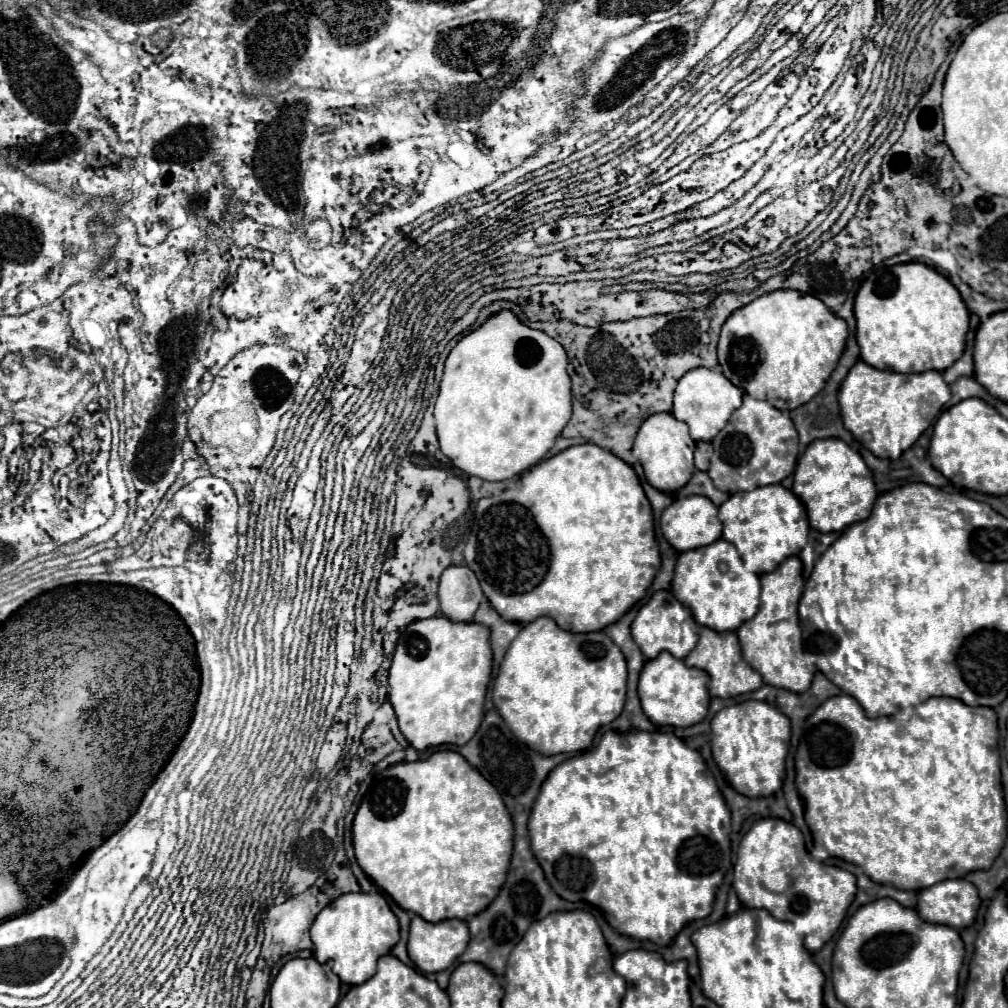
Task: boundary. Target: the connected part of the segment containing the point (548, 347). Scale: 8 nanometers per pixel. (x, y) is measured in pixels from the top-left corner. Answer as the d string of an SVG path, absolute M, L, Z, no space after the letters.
M512 311L488 317L478 329L462 337L444 363L434 421L442 453L464 473L484 481L504 481L530 469L554 447L572 415L572 383L564 347L544 331L530 329Z

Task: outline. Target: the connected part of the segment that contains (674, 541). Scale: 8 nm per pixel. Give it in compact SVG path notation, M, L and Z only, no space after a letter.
M690 495L690 497L676 499L670 507L664 509L660 527L668 543L678 551L690 551L692 547L704 547L708 543L714 543L722 535L722 521L718 519L718 509L704 495Z

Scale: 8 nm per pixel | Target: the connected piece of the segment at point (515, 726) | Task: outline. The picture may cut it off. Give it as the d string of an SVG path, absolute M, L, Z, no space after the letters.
M540 617L528 625L524 625L520 629L520 635L512 641L512 647L508 649L508 655L504 657L504 663L500 665L500 671L498 671L498 677L494 681L494 689L492 689L492 701L498 709L498 713L502 715L502 719L506 721L506 725L512 729L512 733L522 741L526 743L528 747L540 751L542 755L554 755L554 753L576 753L576 751L586 751L590 749L592 745L592 739L596 735L596 731L602 727L602 725L608 725L610 721L614 721L622 709L626 700L627 692L627 663L620 647L602 631L598 633L570 633L570 631L564 631L560 629L550 617Z

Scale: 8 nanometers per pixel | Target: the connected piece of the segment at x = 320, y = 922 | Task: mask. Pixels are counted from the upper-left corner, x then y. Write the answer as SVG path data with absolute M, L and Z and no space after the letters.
M344 893L326 905L310 929L314 941L314 957L328 963L332 971L350 985L360 985L376 973L376 961L388 955L398 943L398 919L390 911L380 893Z

